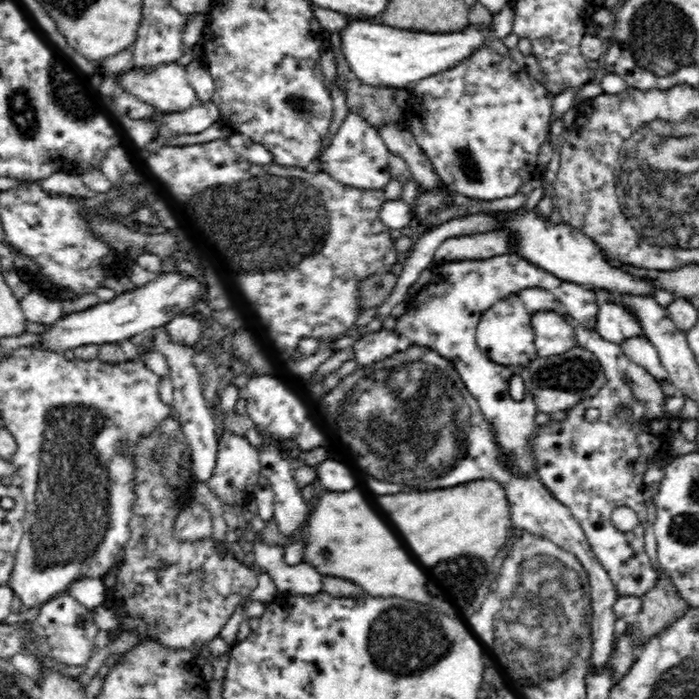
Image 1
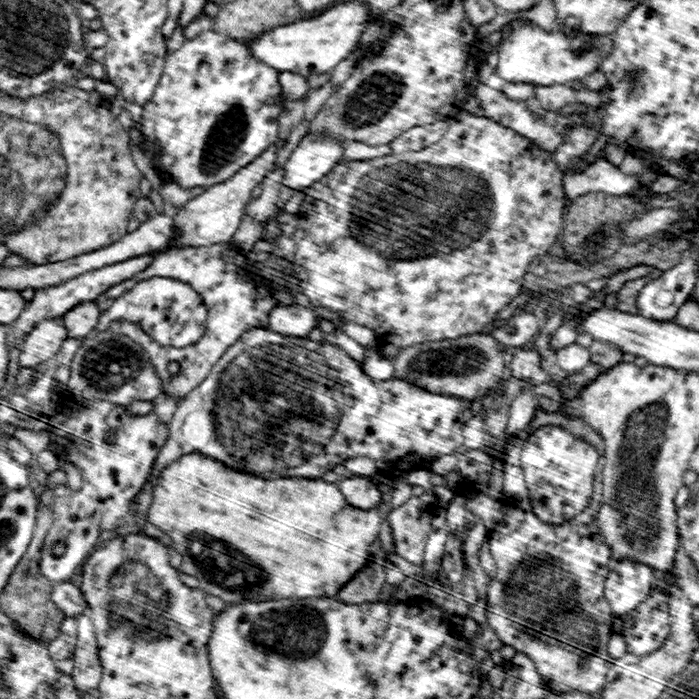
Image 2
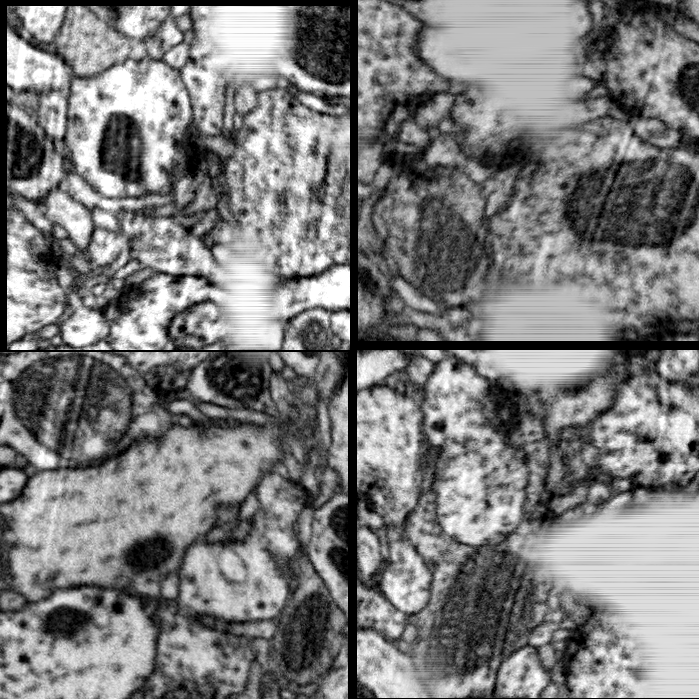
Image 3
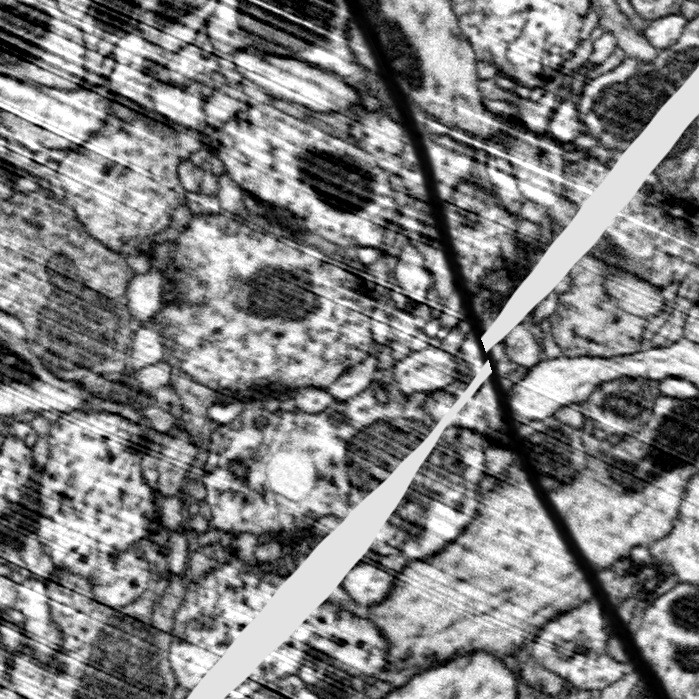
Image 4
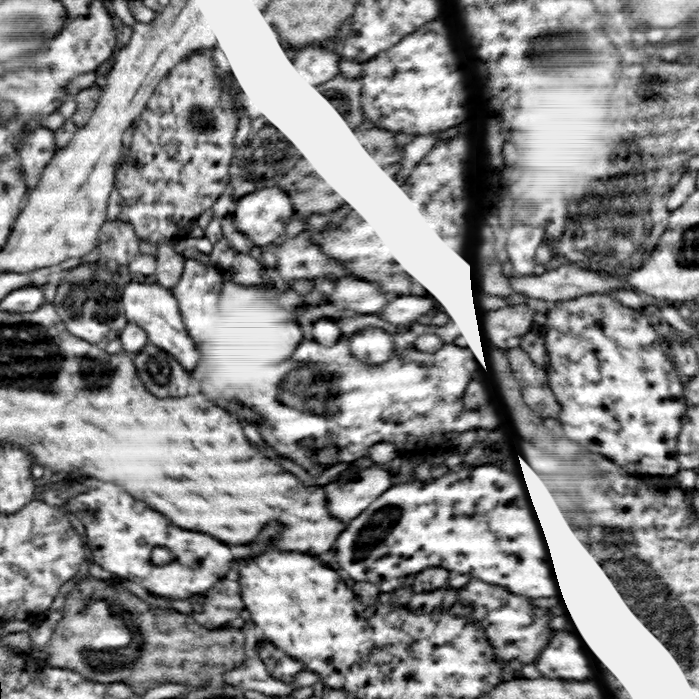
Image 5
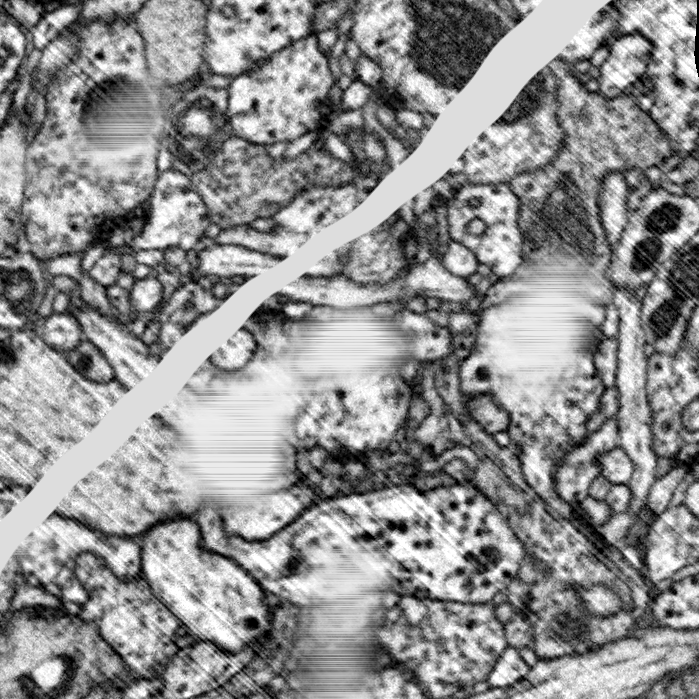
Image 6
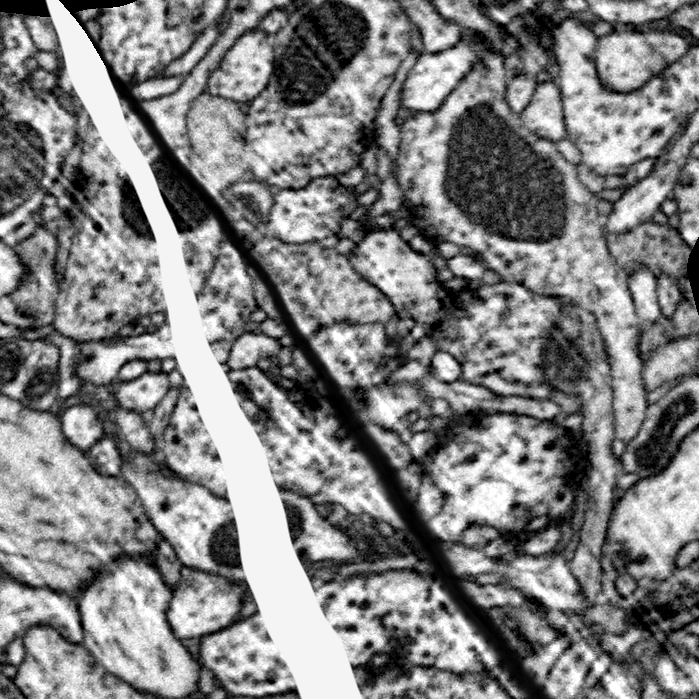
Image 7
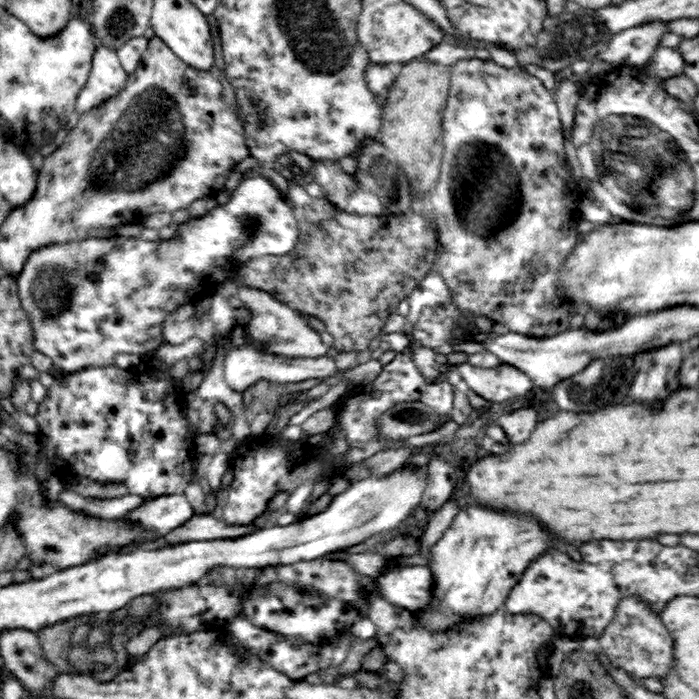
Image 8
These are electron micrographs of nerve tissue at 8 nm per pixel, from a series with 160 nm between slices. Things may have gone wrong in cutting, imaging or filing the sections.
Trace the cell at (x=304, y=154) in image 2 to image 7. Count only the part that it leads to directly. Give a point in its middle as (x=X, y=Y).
(x=227, y=301)

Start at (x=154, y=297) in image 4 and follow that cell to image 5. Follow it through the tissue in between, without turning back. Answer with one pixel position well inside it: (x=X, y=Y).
(x=522, y=243)

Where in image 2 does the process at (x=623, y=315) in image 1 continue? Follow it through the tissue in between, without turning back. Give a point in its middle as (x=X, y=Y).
(x=80, y=321)

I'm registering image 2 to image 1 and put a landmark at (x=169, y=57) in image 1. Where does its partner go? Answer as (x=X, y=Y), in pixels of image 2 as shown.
(x=512, y=40)

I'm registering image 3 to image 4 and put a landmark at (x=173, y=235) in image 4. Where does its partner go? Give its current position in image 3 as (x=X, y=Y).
(x=551, y=159)

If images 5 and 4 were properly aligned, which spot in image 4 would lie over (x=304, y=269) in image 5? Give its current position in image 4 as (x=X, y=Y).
(x=394, y=351)

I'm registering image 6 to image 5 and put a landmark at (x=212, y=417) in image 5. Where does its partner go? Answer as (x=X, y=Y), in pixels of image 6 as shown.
(x=158, y=419)

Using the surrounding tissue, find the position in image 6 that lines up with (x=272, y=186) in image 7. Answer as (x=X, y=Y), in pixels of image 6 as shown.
(x=235, y=82)

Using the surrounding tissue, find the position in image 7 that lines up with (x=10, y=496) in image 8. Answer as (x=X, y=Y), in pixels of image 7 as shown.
(x=595, y=544)

